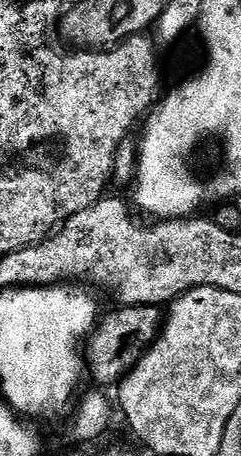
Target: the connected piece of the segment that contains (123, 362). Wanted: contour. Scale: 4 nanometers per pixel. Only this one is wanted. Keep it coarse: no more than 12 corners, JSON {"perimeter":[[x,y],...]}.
{"perimeter":[[120,305],[98,323],[85,366],[118,387],[159,339],[158,306]]}

